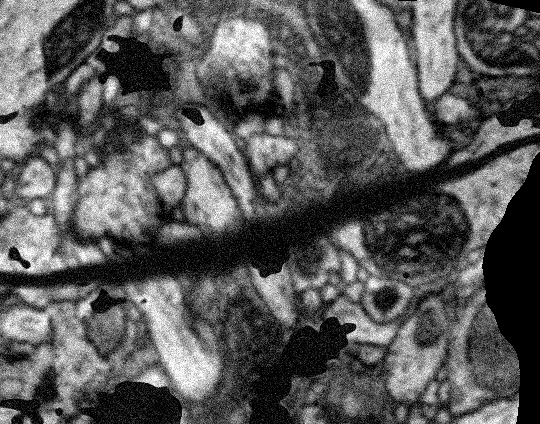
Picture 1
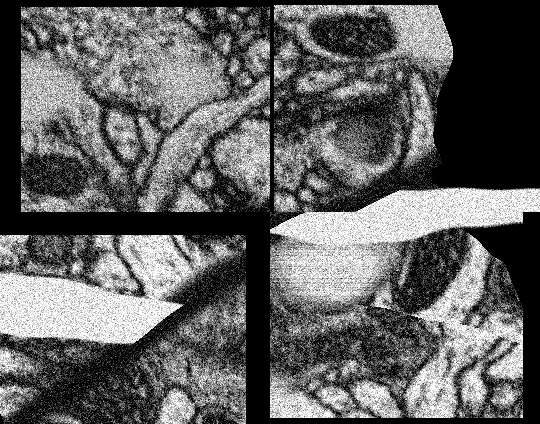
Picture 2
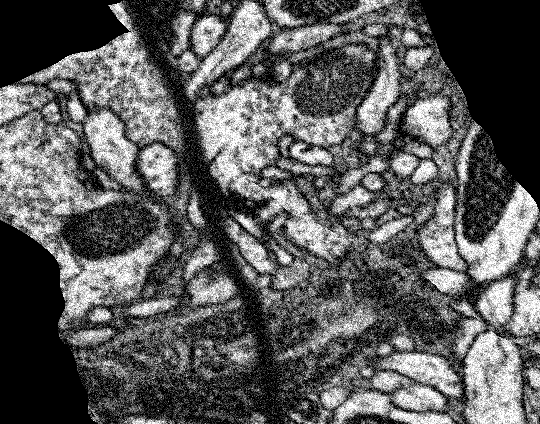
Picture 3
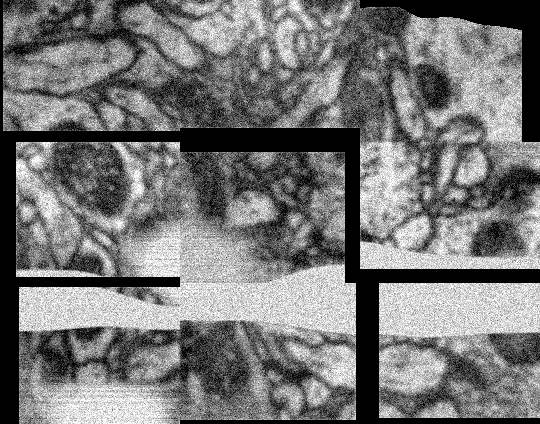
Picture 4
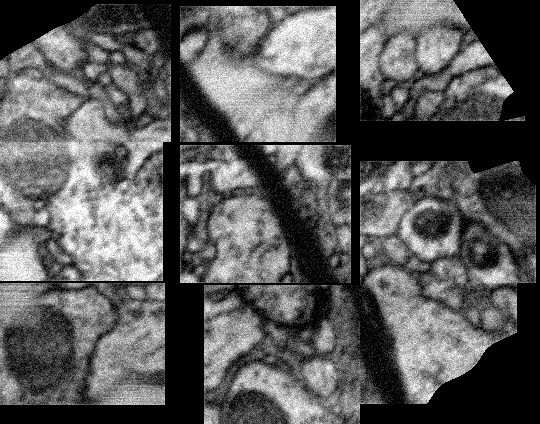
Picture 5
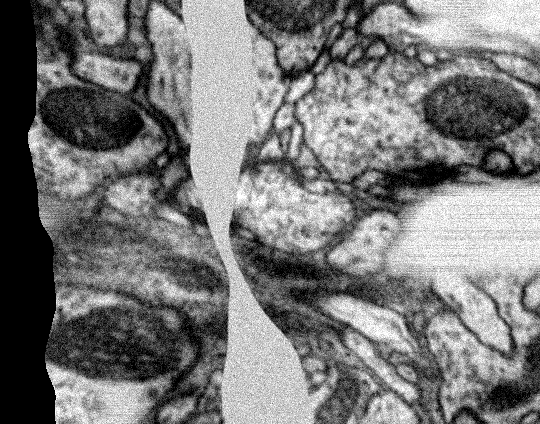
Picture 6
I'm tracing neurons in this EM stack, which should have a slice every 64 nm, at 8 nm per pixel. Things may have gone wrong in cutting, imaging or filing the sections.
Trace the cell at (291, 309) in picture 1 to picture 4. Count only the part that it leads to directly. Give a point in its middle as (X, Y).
(147, 365)

